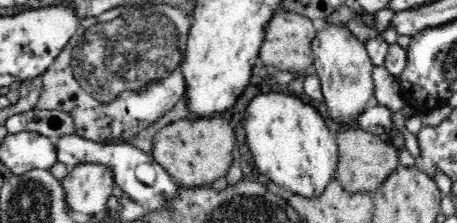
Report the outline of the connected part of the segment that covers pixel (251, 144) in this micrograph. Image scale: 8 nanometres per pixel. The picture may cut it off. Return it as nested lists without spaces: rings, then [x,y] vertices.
[[[267,92],[246,105],[242,128],[255,166],[278,186],[306,197],[323,191],[335,176],[338,147],[333,126],[323,110],[292,92]]]

